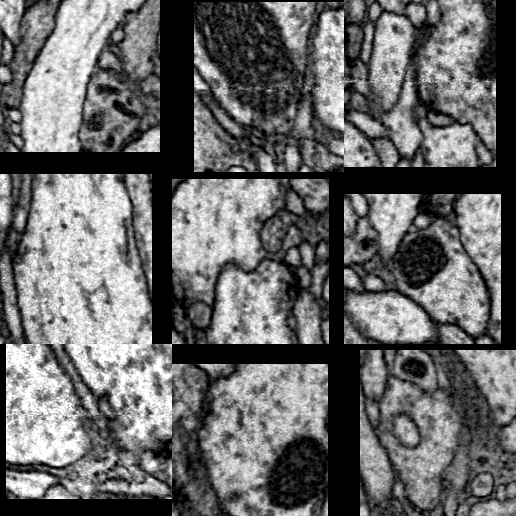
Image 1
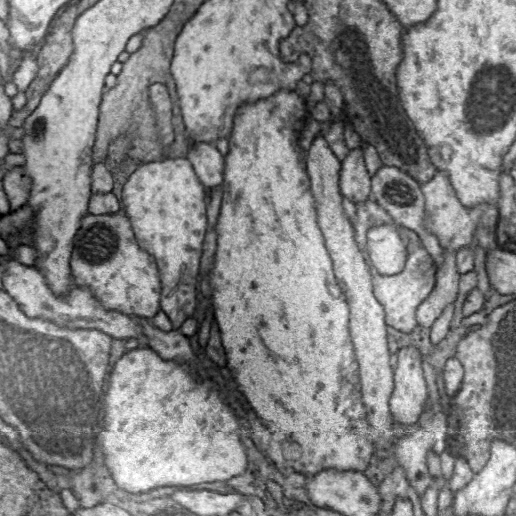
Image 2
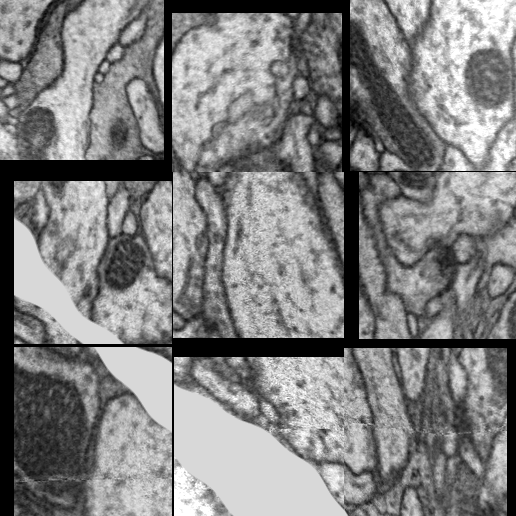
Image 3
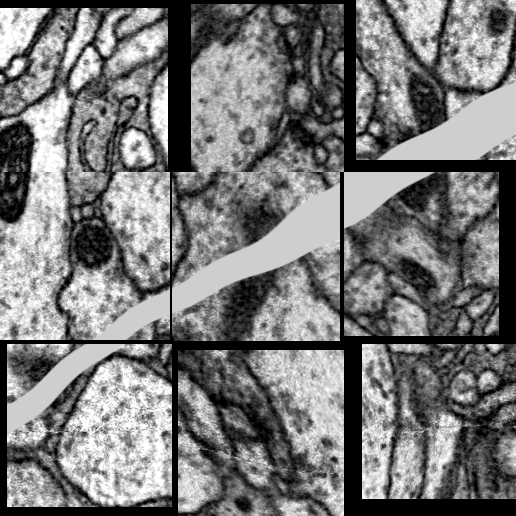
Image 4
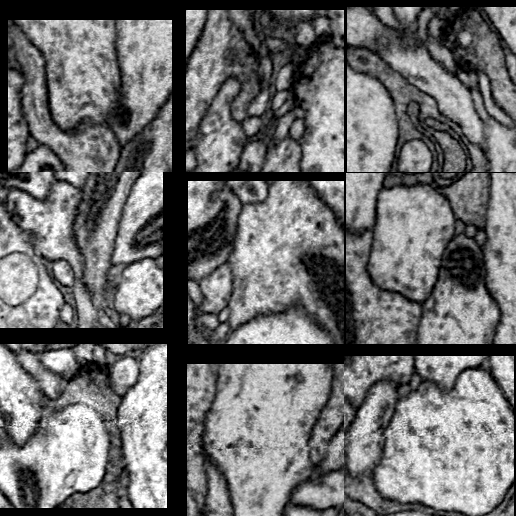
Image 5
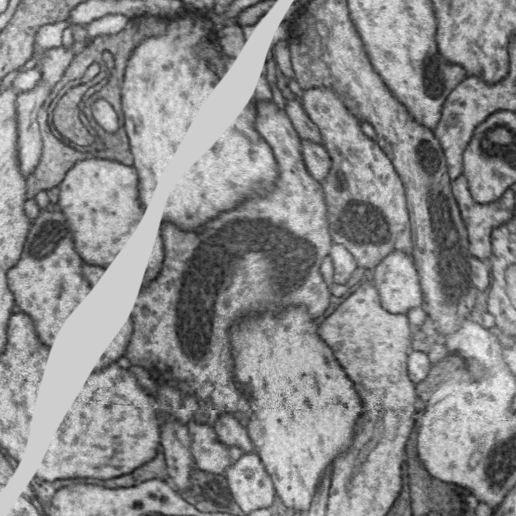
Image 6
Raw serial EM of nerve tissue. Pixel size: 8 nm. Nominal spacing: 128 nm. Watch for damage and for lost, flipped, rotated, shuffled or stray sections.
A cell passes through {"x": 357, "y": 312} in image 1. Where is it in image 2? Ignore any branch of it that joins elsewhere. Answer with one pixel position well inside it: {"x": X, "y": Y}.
{"x": 27, "y": 286}

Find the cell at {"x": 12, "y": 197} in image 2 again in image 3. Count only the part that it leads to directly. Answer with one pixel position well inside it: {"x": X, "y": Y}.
{"x": 41, "y": 213}

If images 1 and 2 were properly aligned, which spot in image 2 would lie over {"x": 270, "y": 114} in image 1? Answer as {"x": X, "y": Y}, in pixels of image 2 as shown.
{"x": 76, "y": 456}

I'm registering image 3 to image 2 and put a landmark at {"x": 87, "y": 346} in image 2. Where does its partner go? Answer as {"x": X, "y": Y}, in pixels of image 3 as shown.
{"x": 90, "y": 386}

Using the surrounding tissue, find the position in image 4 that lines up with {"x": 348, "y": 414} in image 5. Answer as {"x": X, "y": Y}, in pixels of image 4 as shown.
{"x": 234, "y": 431}

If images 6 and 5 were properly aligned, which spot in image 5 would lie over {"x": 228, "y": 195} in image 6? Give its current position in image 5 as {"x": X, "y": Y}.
{"x": 329, "y": 223}

